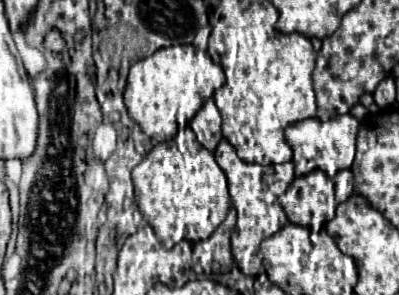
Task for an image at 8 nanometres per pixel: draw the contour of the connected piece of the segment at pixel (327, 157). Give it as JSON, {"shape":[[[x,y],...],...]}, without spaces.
{"shape":[[[344,114],[322,122],[320,118],[300,120],[286,128],[286,142],[294,152],[292,164],[296,168],[296,176],[304,176],[312,170],[322,170],[330,178],[334,178],[340,170],[350,168],[356,153],[356,136],[360,122],[352,114]]]}

